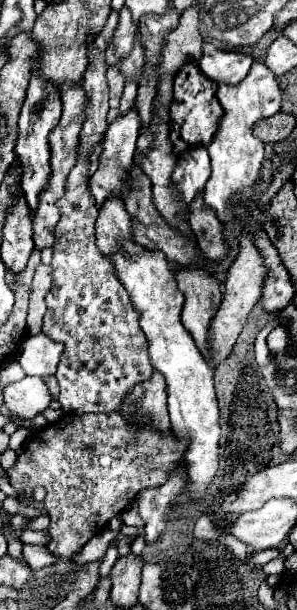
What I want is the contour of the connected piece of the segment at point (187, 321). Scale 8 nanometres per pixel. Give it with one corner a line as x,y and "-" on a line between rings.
201,268
177,270
175,280
179,284
179,290
185,296
185,304
181,312
183,326
191,332
203,356
211,362
205,336
209,334
209,324
221,304
219,280

